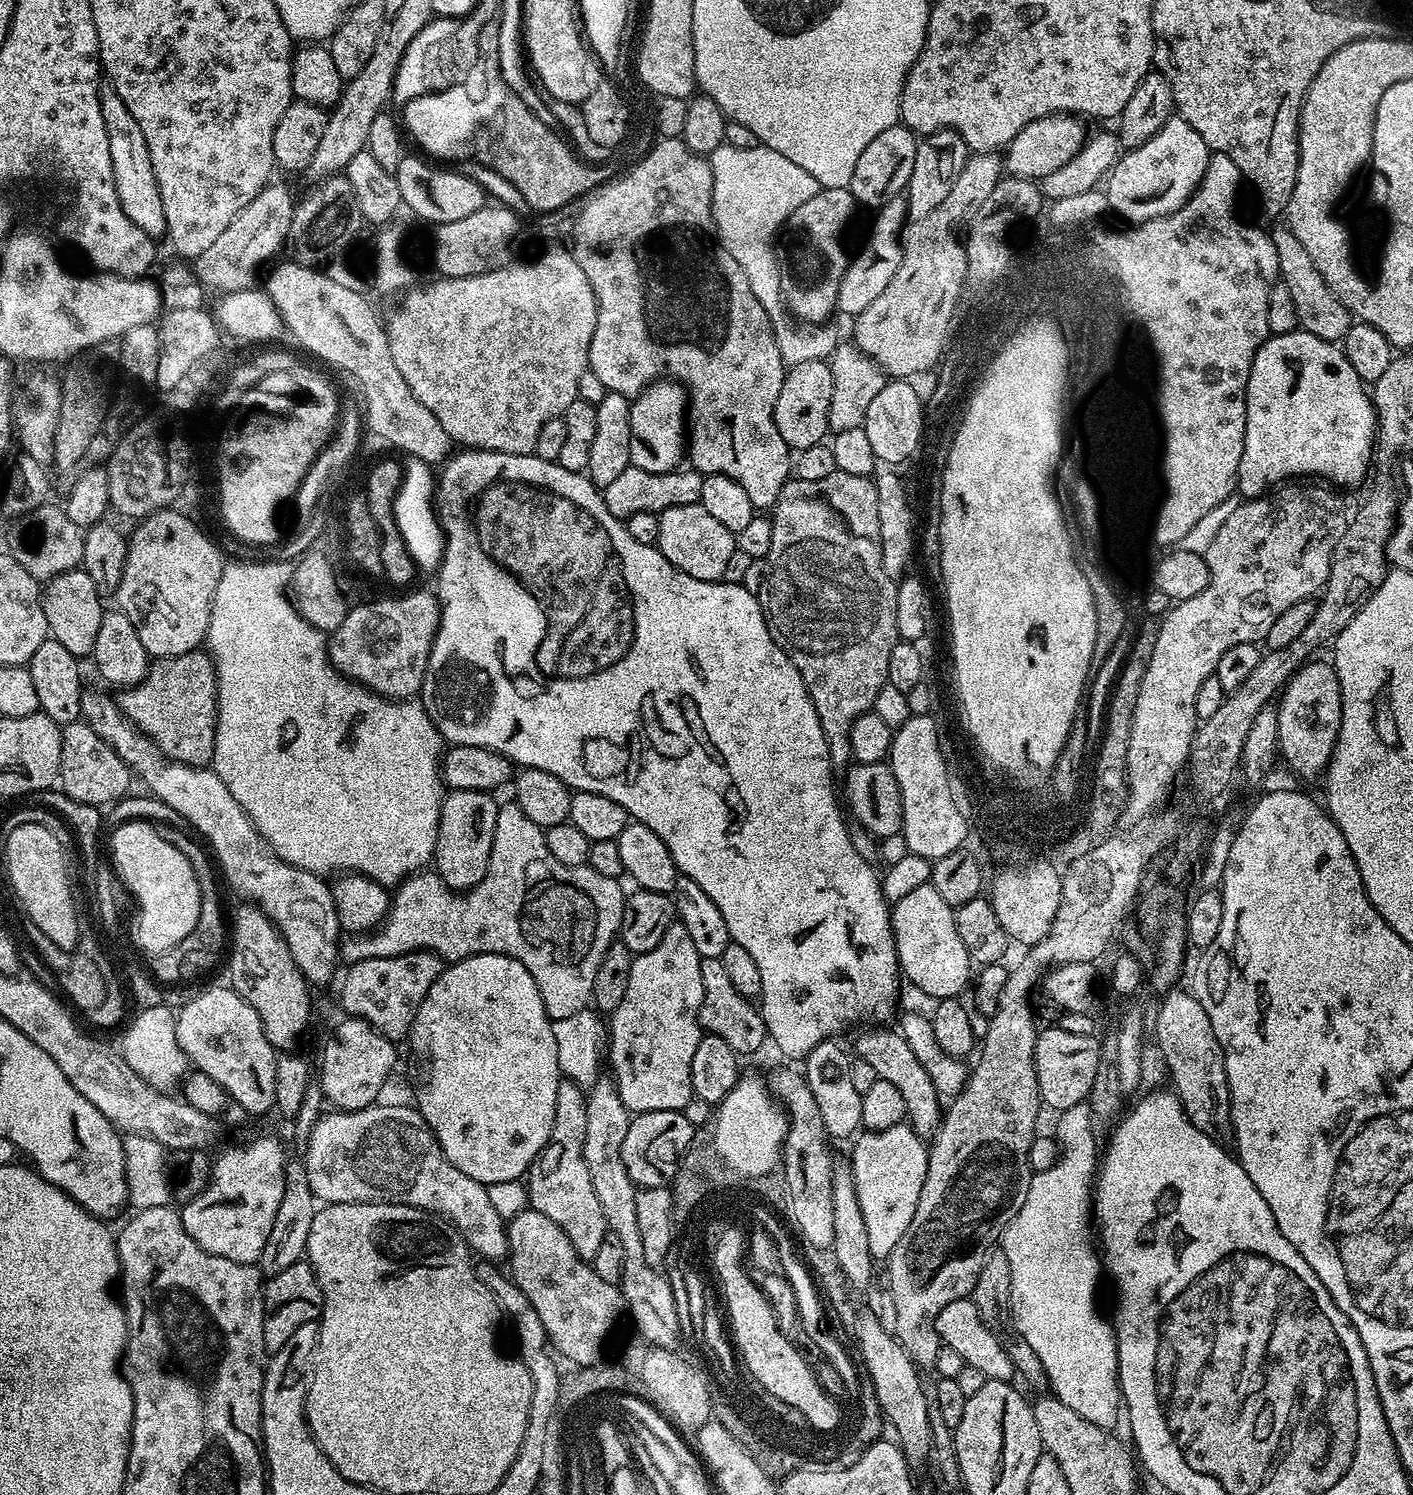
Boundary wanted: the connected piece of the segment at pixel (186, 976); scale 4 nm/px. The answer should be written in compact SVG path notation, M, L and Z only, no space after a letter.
M164 824L159 825L158 831L162 834L162 838L166 838L166 842L170 842L170 846L177 848L190 862L200 891L200 909L198 910L198 922L194 922L194 930L190 930L190 934L186 934L186 938L182 938L182 942L178 942L178 946L170 946L170 950L159 952L156 956L151 957L151 975L164 986L180 984L183 980L196 980L199 976L206 975L219 960L221 963L226 952L226 920L224 924L224 912L220 909L220 892L216 889L217 873L214 871L213 861L210 859L209 853L183 827L180 828L175 828L172 824Z

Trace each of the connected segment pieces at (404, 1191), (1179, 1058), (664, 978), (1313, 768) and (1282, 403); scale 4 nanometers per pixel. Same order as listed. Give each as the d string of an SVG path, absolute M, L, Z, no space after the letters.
M374 1103L362 1110L332 1110L329 1113L329 1116L328 1113L321 1115L308 1131L308 1145L302 1153L306 1178L317 1201L324 1204L401 1204L421 1208L451 1222L481 1261L501 1262L509 1259L506 1221L494 1210L487 1193L488 1185L479 1184L470 1178L470 1174L462 1174L458 1166L448 1161L442 1146L436 1141L436 1133L415 1107Z
M1169 989L1163 995L1165 997L1154 1022L1156 1046L1170 1072L1173 1089L1190 1122L1208 1137L1223 1141L1231 1135L1232 1118L1225 1056L1202 1004L1193 993L1178 989Z
M673 922L666 930L666 934L662 934L662 942L658 942L658 946L654 946L654 950L639 953L633 959L630 966L630 982L626 982L626 994L622 997L622 1002L618 1002L616 1009L610 1013L612 1020L612 1033L606 1036L606 1060L612 1063L611 1079L616 1081L616 1089L622 1098L622 1102L628 1108L629 1113L639 1114L641 1112L653 1112L654 1110L670 1110L678 1112L684 1109L686 1102L693 1100L692 1083L690 1082L690 1066L694 1062L694 1050L698 1050L698 1042L702 1035L700 1021L700 1003L702 1002L702 966L700 965L700 955L698 950L694 950L694 941L690 939L690 933L686 931L686 926L682 926L678 922Z
M1315 660L1301 664L1278 696L1278 752L1281 757L1284 755L1293 774L1304 780L1312 780L1315 776L1317 779L1327 768L1342 722L1342 698L1336 669L1331 663Z
M1303 330L1277 336L1269 335L1254 358L1254 366L1250 366L1250 378L1246 386L1246 434L1244 435L1242 462L1238 462L1238 478L1236 479L1236 486L1239 495L1242 494L1241 497L1262 496L1273 486L1291 481L1293 478L1319 478L1332 486L1360 484L1368 472L1368 463L1372 460L1372 444L1374 448L1377 440L1376 409L1372 407L1369 389L1366 387L1365 381L1358 378L1358 370L1354 370L1354 366L1350 366L1343 347Z

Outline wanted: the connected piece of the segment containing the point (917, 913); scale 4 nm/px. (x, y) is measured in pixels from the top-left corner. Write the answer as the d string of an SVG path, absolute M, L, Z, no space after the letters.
M931 883L918 886L918 890L913 890L911 894L906 894L906 898L902 898L896 904L891 905L890 911L892 914L892 933L894 934L894 942L896 943L896 953L900 959L900 971L903 979L907 981L907 983L909 980L909 982L912 983L922 995L933 996L933 1001L936 1002L956 998L961 992L963 992L963 990L969 987L970 972L968 976L968 968L970 969L970 961L968 959L968 955L966 954L966 946L962 946L962 938L958 938L958 926L956 925L955 911L947 902L944 901L943 898L938 895L938 890L934 890Z

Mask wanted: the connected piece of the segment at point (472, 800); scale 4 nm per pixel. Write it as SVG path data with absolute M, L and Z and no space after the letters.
M452 790L445 795L440 807L434 870L440 876L440 882L448 888L467 890L482 882L490 862L494 826L500 809L494 797L492 792L482 790Z

